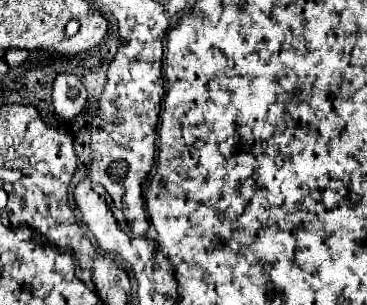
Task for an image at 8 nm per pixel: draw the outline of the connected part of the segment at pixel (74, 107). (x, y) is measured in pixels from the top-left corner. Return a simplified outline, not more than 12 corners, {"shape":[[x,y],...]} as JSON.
{"shape":[[74,74],[52,82],[54,114],[66,120],[86,104],[86,88]]}

